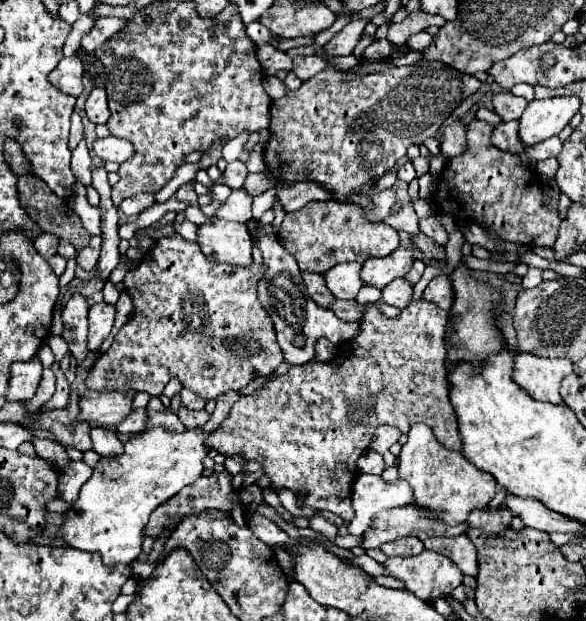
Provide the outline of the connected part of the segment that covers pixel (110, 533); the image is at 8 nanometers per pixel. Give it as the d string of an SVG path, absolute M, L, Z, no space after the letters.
M159 425L129 437L121 455L99 459L91 479L79 491L77 505L73 501L73 507L65 513L59 525L59 537L69 547L97 551L105 565L129 565L135 561L145 541L149 515L185 485L201 477L201 463L211 451L205 445L207 435L209 431L201 427L175 433Z

